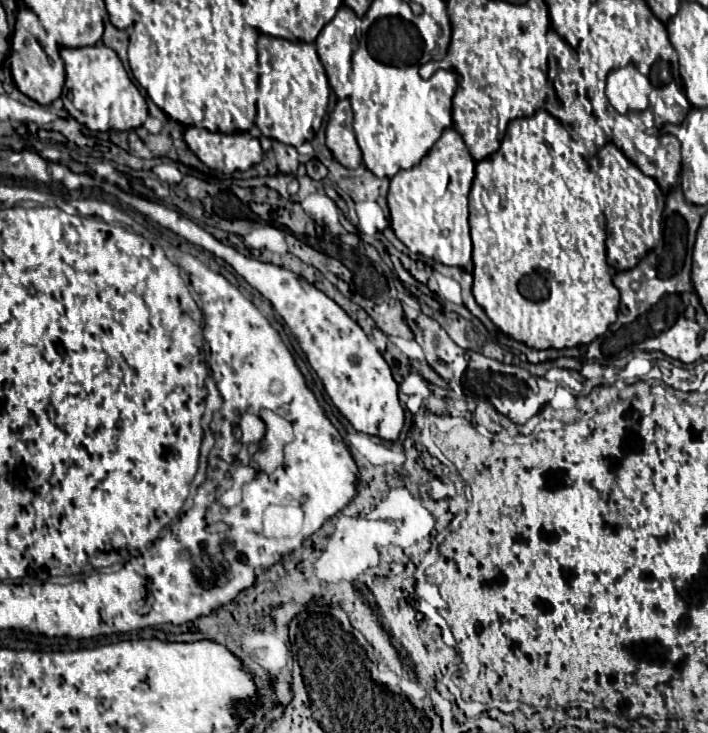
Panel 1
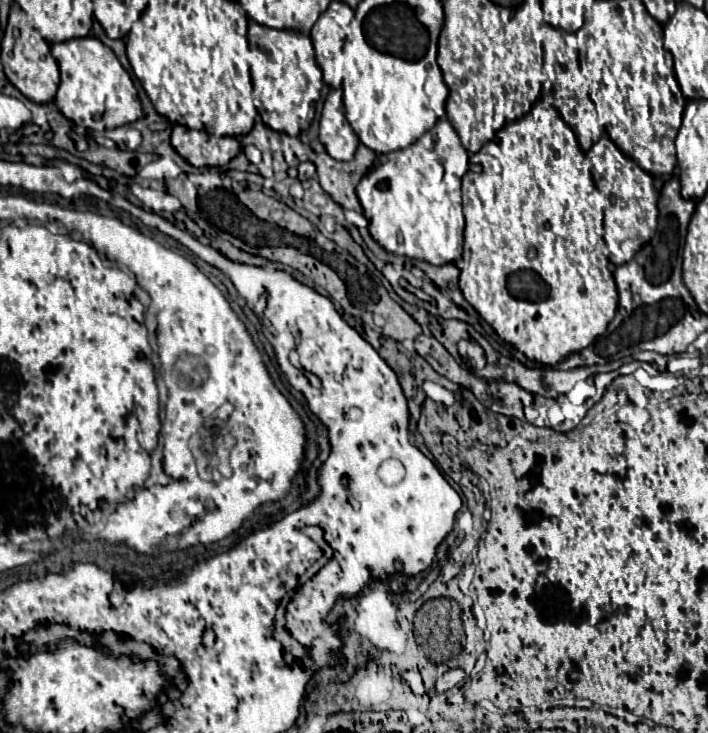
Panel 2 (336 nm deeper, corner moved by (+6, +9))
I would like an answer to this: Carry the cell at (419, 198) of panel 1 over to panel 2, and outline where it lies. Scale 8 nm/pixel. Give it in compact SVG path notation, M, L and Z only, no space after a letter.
M443 117L413 145L379 155L377 165L357 185L357 197L369 219L371 237L391 253L427 261L431 265L455 263L463 251L465 219L461 213L461 177L467 173L469 155L463 149L455 129Z

